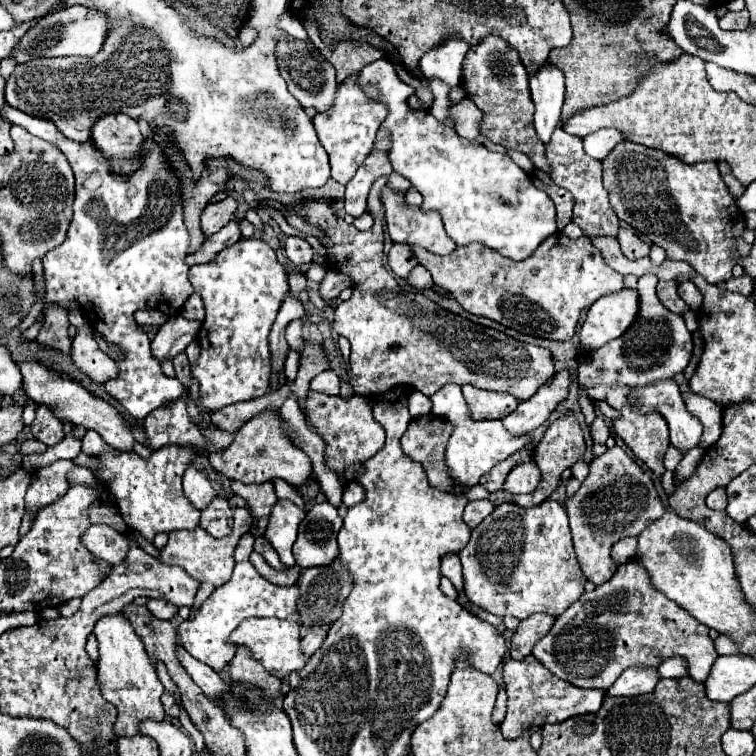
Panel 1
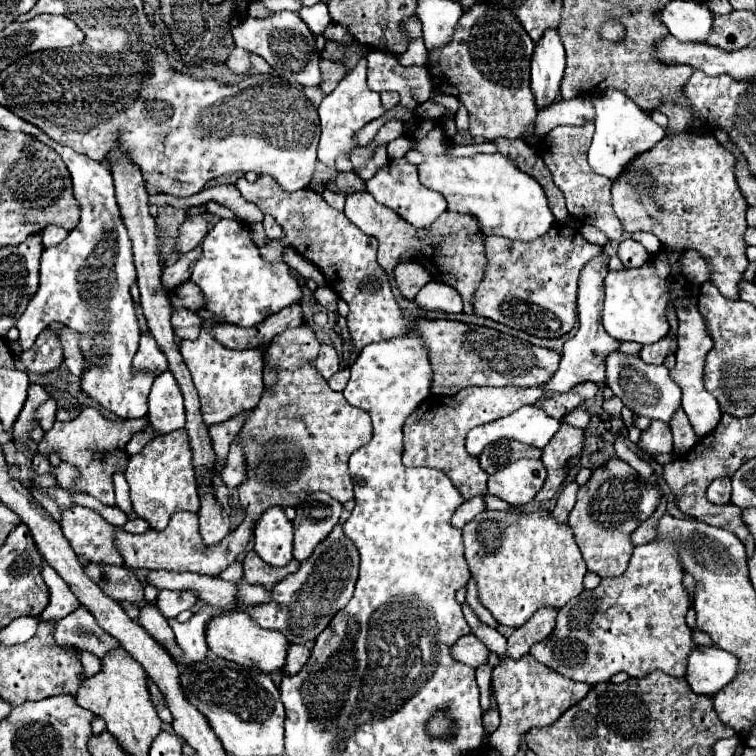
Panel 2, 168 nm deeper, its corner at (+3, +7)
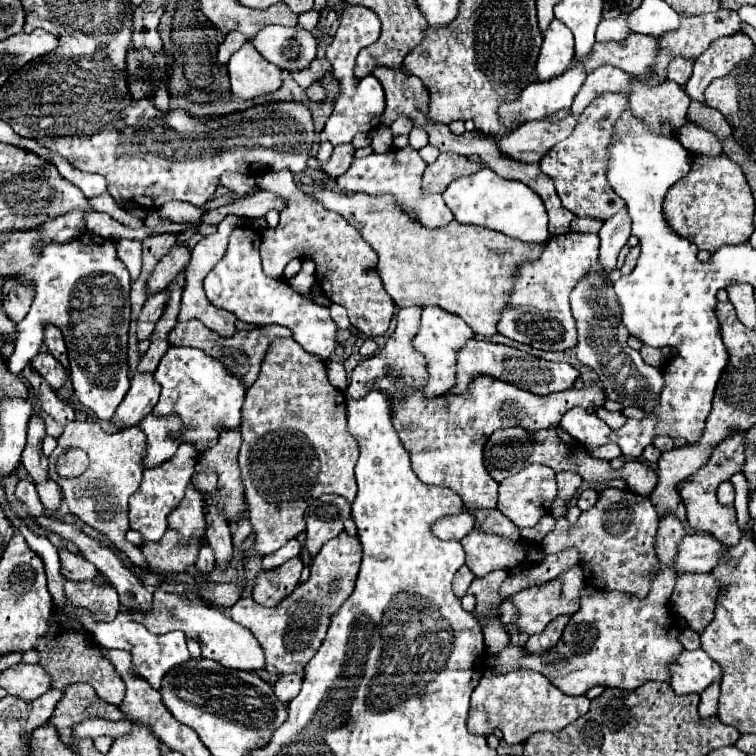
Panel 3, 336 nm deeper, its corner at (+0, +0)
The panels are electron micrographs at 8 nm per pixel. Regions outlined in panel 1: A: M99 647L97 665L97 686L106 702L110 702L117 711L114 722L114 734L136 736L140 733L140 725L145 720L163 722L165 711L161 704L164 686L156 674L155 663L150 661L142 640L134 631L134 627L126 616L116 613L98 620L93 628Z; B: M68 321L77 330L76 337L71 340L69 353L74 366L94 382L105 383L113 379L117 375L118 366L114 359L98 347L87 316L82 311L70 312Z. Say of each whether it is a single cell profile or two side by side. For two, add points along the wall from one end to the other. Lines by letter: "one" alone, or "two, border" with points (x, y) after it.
A: one
B: one

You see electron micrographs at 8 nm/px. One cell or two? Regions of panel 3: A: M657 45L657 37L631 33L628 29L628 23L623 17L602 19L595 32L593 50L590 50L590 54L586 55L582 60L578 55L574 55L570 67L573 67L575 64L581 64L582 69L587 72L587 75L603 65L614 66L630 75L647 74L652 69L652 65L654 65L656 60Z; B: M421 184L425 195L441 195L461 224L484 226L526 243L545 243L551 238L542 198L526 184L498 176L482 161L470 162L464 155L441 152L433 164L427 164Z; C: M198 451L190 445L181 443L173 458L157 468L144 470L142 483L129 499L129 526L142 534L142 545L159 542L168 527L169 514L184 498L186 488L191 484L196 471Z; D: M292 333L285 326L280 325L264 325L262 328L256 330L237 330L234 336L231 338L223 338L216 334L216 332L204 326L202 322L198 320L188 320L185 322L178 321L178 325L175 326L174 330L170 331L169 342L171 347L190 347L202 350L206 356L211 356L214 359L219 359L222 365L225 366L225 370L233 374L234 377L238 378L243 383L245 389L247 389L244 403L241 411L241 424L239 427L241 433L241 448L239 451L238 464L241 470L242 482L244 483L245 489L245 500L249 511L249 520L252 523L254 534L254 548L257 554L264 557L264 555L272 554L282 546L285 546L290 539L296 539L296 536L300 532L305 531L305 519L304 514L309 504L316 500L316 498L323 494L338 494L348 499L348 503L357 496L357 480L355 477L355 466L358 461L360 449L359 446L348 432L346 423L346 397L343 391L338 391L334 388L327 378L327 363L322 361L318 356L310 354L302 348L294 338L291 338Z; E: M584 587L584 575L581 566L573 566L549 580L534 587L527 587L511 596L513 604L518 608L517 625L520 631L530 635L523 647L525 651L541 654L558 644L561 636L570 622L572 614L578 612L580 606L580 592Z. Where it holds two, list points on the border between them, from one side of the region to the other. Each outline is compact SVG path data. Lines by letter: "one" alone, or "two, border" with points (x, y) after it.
A: two, border (630, 32), (620, 40), (595, 41)
B: two, border (486, 167), (479, 169), (475, 173), (455, 178), (442, 194)
C: one
D: two, border (290, 337), (276, 337), (269, 344), (261, 361), (256, 379), (246, 388)
E: two, border (570, 617), (567, 614), (558, 615), (542, 631), (530, 635)

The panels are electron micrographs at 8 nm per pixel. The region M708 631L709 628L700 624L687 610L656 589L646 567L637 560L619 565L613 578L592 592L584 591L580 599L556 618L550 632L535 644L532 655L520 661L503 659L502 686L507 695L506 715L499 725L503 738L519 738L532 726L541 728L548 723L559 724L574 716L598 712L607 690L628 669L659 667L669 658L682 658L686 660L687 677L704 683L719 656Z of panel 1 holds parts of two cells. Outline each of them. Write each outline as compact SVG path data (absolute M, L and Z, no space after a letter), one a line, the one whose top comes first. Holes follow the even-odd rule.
M633 560L619 565L617 574L592 592L584 591L580 599L556 618L550 632L535 644L532 655L560 680L582 689L602 690L605 694L625 670L659 667L669 658L686 660L687 677L704 683L719 656L708 631L709 628L700 624L687 610L656 589L646 567Z
M534 655L522 660L504 660L502 685L507 695L507 711L501 722L500 730L504 739L515 739L525 735L532 726L541 728L546 724L559 724L574 716L598 712L605 692L598 689L582 689L560 680L541 664Z

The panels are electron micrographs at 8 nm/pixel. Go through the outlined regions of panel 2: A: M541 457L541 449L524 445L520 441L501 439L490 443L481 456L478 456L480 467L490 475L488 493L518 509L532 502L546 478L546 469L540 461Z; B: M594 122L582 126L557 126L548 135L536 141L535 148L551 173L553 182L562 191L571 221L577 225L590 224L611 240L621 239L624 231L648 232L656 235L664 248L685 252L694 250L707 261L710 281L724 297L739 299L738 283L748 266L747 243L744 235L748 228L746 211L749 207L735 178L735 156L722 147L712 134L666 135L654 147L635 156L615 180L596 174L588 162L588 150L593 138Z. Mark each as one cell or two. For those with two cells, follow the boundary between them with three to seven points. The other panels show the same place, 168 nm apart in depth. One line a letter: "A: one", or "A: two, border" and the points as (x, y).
A: two, border (539, 459), (531, 457), (517, 458), (513, 462), (499, 468), (490, 476)
B: two, border (612, 180), (609, 192), (612, 211), (624, 230)

